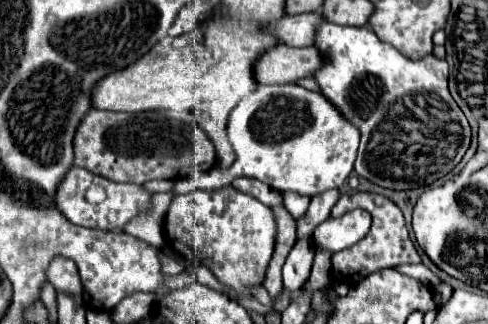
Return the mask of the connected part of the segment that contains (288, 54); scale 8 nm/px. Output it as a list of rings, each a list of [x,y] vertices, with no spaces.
[[[269,47],[253,65],[253,77],[259,85],[271,83],[295,83],[301,77],[309,77],[321,63],[321,55],[315,47]]]

